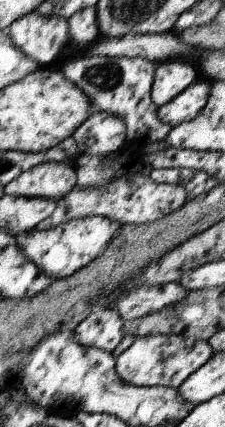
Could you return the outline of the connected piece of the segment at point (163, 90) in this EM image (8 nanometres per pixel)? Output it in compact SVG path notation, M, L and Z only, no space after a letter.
M167 60L154 72L151 98L158 106L166 105L181 94L197 78L198 68L187 60Z

